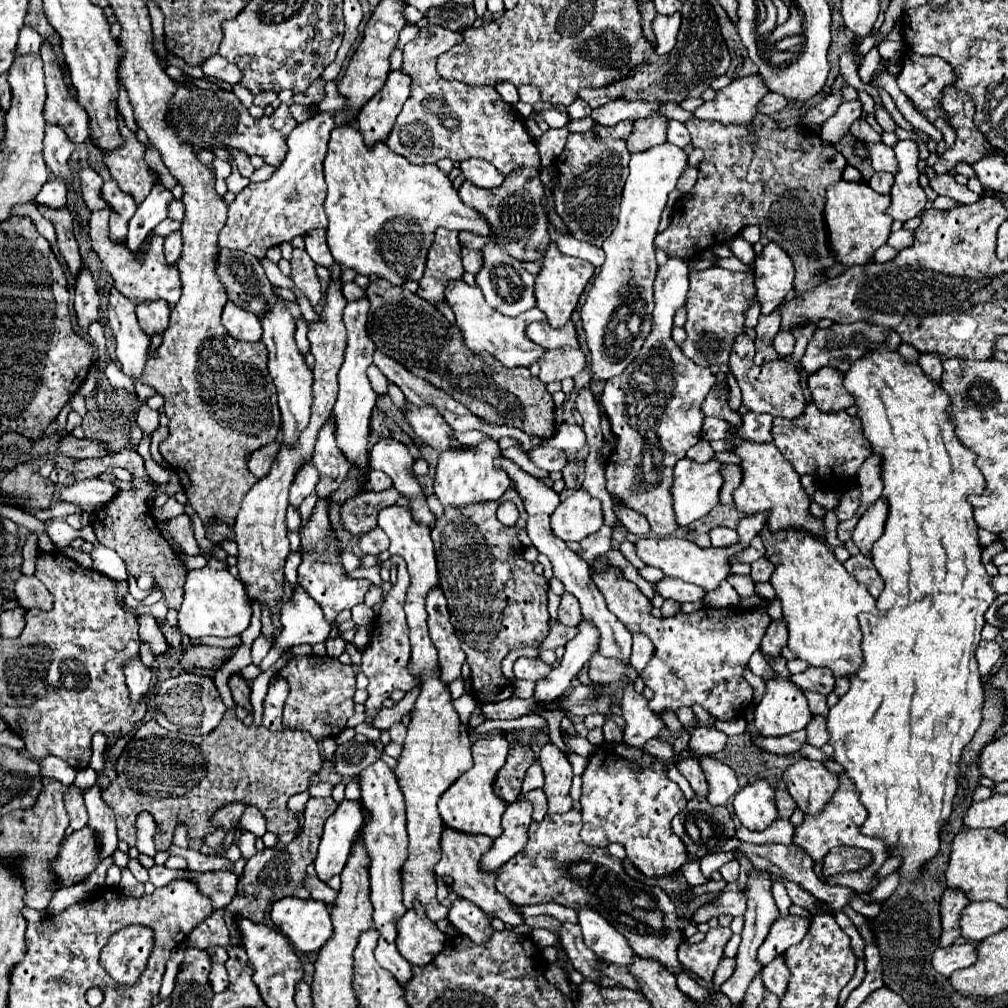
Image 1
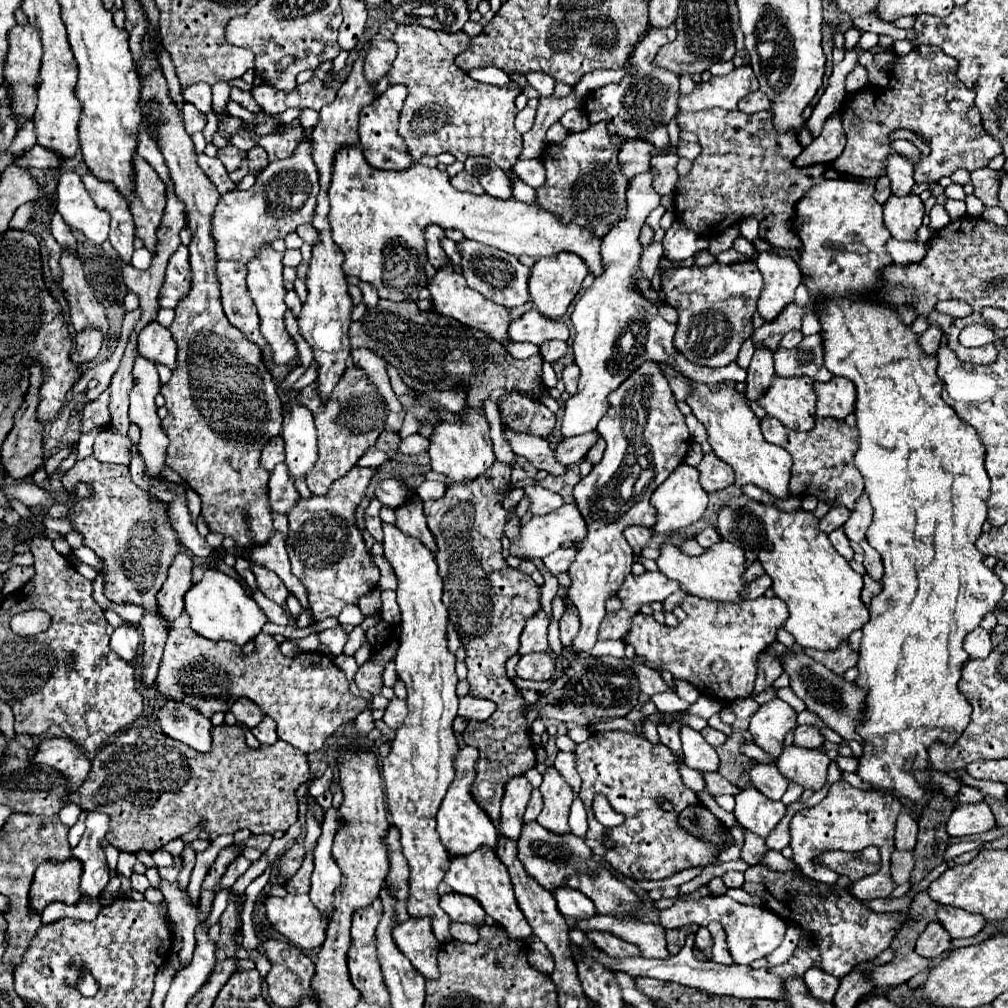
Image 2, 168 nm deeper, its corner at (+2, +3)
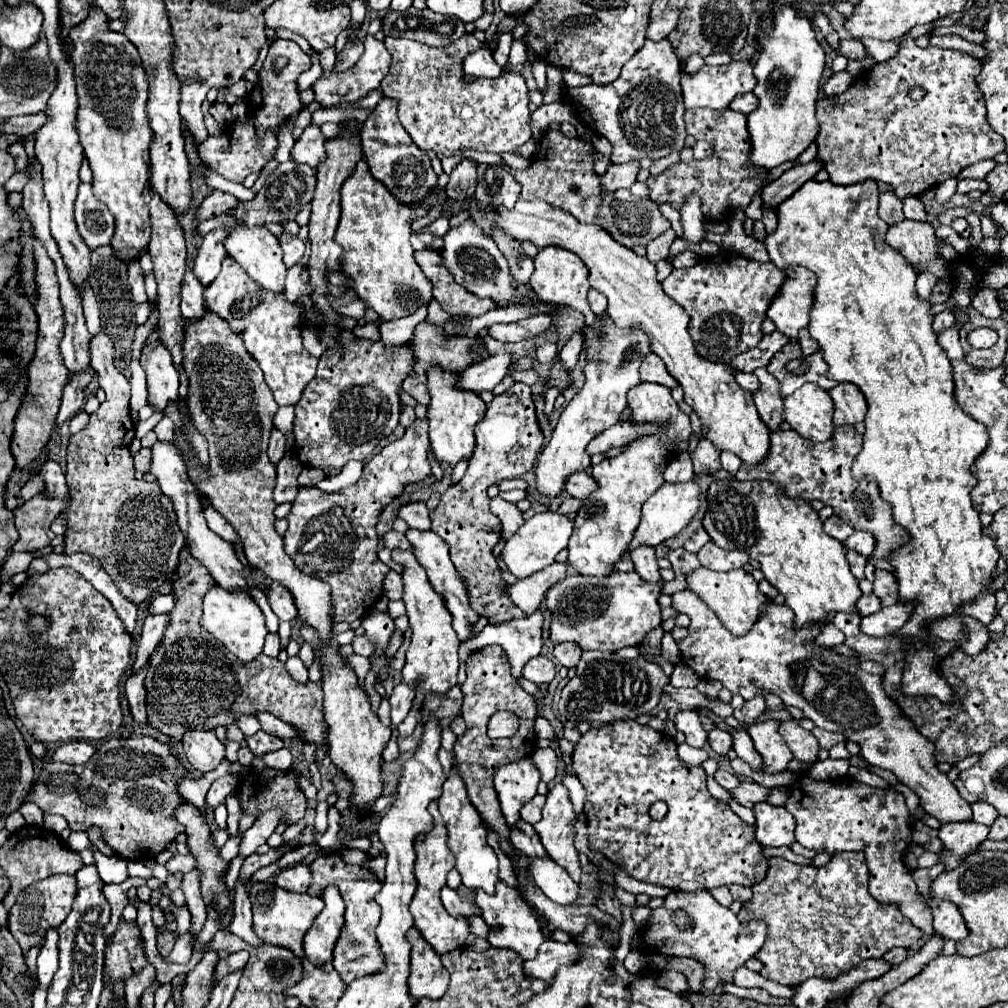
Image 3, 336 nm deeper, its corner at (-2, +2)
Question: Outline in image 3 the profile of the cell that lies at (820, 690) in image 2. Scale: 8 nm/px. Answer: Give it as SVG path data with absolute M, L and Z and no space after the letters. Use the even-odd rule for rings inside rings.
M690 589L674 593L672 595L672 607L678 611L684 611L690 617L690 627L688 627L688 637L678 641L678 647L682 651L682 663L688 665L690 669L696 671L702 679L716 679L720 681L730 693L742 695L744 699L752 699L756 695L768 695L774 693L778 695L786 705L798 707L804 711L808 719L816 723L816 727L822 727L826 731L836 731L842 733L848 741L854 741L862 749L862 757L880 769L892 771L900 783L908 785L918 797L920 797L920 807L936 817L940 823L950 823L950 821L972 821L972 809L962 797L958 795L954 783L946 777L946 773L938 771L936 759L934 759L934 743L926 739L924 735L918 733L918 729L912 725L910 719L906 719L898 705L884 693L882 689L882 677L866 673L860 669L860 663L850 657L842 657L840 653L832 651L830 647L818 647L814 641L820 635L822 627L802 627L798 631L794 627L794 611L786 605L776 605L768 603L766 609L762 611L760 619L756 625L748 631L746 637L736 637L732 635L718 617L714 617L714 611L706 607L706 603Z

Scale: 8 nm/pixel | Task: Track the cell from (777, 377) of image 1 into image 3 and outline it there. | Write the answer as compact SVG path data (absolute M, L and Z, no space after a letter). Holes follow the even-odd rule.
M806 383L806 387L800 387L796 393L784 399L784 419L804 439L816 443L832 437L832 413L834 405L828 391L814 387L814 383Z

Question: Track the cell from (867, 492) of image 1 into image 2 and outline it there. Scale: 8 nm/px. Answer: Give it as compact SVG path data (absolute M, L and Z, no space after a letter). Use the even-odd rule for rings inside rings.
M866 492L858 498L854 512L850 514L848 522L844 524L844 532L852 542L860 542L866 538L866 530L872 522L872 510L870 510L870 502L866 498Z

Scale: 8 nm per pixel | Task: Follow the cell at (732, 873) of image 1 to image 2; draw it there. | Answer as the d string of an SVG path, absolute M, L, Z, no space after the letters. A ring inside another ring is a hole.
M730 870L730 872L726 872L726 874L722 876L722 880L724 880L724 884L726 884L728 888L742 888L742 884L744 884L744 874L742 874L742 872L736 872L736 870Z

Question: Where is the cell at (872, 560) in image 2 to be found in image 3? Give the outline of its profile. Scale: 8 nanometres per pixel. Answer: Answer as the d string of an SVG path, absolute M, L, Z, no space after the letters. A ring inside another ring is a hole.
M876 569L874 595L880 599L880 603L884 607L898 603L898 581L892 577L892 573L882 571L882 569Z

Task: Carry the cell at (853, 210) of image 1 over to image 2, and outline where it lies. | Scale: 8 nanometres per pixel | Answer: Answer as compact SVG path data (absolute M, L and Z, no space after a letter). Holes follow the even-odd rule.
M822 180L818 186L814 186L798 204L796 204L796 216L794 218L794 226L796 232L802 240L802 254L800 254L800 270L804 276L810 278L808 292L812 298L826 298L822 310L820 310L820 322L822 322L822 336L824 336L824 366L834 374L834 376L844 376L848 380L854 382L856 386L856 418L858 418L858 430L860 430L860 448L856 452L856 466L860 468L864 480L866 480L866 492L870 496L870 504L874 508L874 520L866 532L866 538L870 542L870 546L874 546L874 550L880 552L882 556L882 564L884 564L884 576L882 576L882 592L878 596L872 598L868 610L870 610L870 620L862 626L864 638L860 644L860 658L858 658L858 678L854 680L854 684L860 690L866 690L866 708L862 710L862 718L856 726L856 734L860 734L860 738L864 740L862 744L862 756L858 758L858 776L862 778L864 784L870 784L872 788L880 788L884 794L900 794L906 796L910 802L914 802L914 810L918 814L922 814L922 810L926 808L926 804L932 798L932 790L926 784L922 788L922 784L916 782L912 770L928 770L928 748L934 742L942 742L952 746L952 742L966 730L968 722L970 722L970 714L972 714L972 706L968 702L968 698L958 690L958 678L960 678L960 670L962 664L968 662L968 654L962 648L962 642L966 638L966 634L970 634L970 630L974 630L980 620L994 610L994 606L998 604L998 600L1002 598L1002 590L1004 584L998 580L998 576L994 576L994 572L990 568L986 568L982 564L982 554L978 552L978 548L974 546L974 542L978 540L978 536L982 534L982 524L986 522L986 498L988 498L988 488L990 488L990 478L984 470L984 446L976 434L976 430L972 426L968 426L966 422L962 422L958 418L958 414L954 414L954 410L942 400L942 382L938 382L936 376L936 358L934 356L926 356L920 346L918 346L918 336L910 330L910 326L904 326L898 320L896 310L890 310L888 306L880 306L874 302L868 302L866 294L868 290L872 290L872 286L876 284L878 278L878 270L886 264L890 264L890 256L884 250L886 240L890 238L890 232L886 230L884 222L882 222L882 206L874 200L874 186L866 184L866 182L858 182L858 180ZM908 758L912 758L912 770L906 772L906 762Z

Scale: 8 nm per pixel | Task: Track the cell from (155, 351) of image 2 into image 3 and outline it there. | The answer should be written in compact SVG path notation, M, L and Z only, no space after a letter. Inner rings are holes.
M152 343L142 349L140 365L148 381L148 405L154 411L166 411L168 403L178 399L178 371L172 365L172 355L162 343Z

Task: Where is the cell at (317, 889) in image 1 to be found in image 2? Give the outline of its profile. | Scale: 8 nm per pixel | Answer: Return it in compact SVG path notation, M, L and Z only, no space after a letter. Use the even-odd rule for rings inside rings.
M306 854L300 870L284 884L290 894L308 894L310 892L310 876L312 876L314 864L312 864L312 854Z

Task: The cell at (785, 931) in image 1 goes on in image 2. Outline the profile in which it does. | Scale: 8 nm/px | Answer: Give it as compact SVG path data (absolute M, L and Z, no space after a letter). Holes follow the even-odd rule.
M706 896L696 902L676 902L672 908L660 912L660 924L664 928L678 928L684 924L698 924L698 926L708 926L710 920L718 920L724 926L724 932L728 936L728 948L736 964L752 964L758 958L766 958L770 952L774 952L786 934L786 922L778 918L776 914L770 914L766 908L758 906L746 906L730 896Z

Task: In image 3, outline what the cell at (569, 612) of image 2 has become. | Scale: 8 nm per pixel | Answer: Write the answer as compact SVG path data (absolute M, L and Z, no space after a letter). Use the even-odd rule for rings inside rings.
M560 643L554 647L554 659L564 667L574 667L580 661L582 649L576 643Z

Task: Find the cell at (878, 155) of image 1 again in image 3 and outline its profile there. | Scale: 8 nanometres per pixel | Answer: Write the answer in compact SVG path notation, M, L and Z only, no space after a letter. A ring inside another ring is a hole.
M906 197L904 199L904 215L906 215L906 219L926 221L926 211L924 211L924 205L918 197Z

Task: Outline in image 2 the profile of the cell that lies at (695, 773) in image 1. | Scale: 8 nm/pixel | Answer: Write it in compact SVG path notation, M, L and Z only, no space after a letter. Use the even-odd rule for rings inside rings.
M706 772L704 774L704 782L706 782L706 792L712 794L712 796L718 796L718 794L732 794L734 796L734 794L740 792L738 786L732 786L718 772Z

